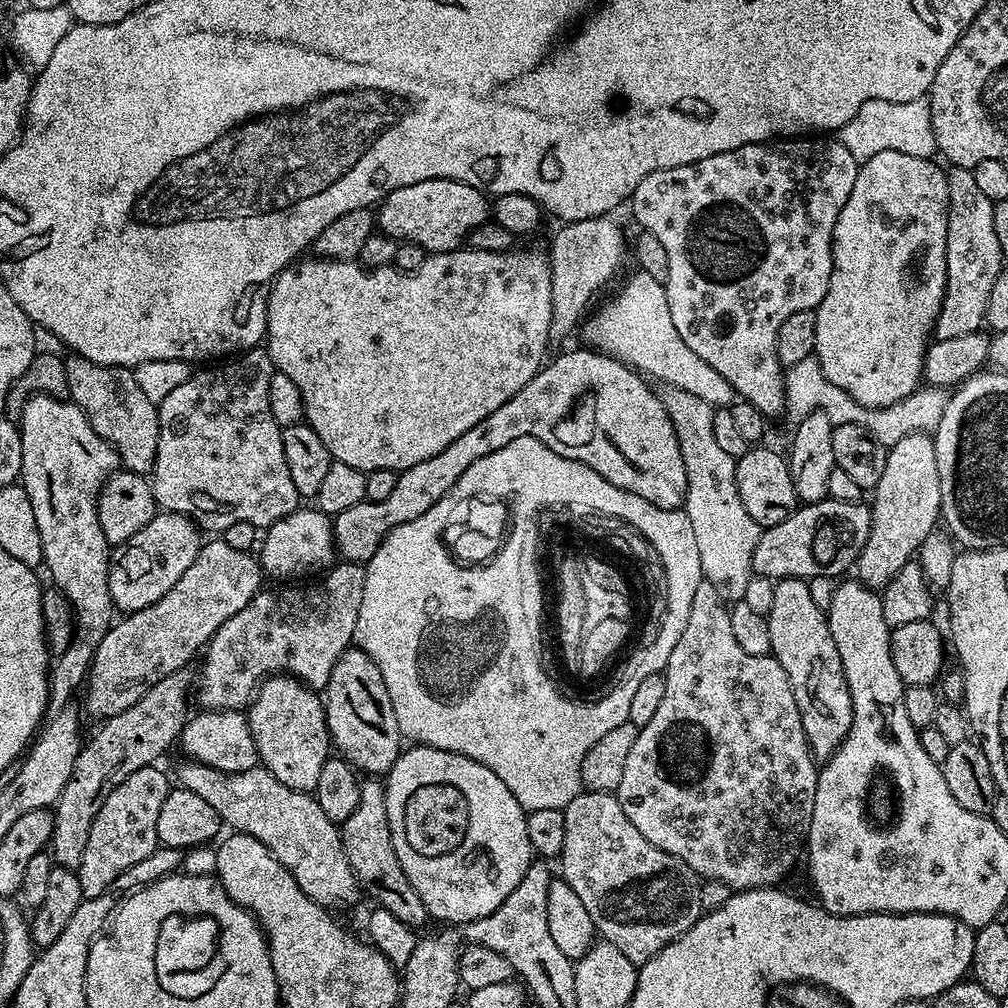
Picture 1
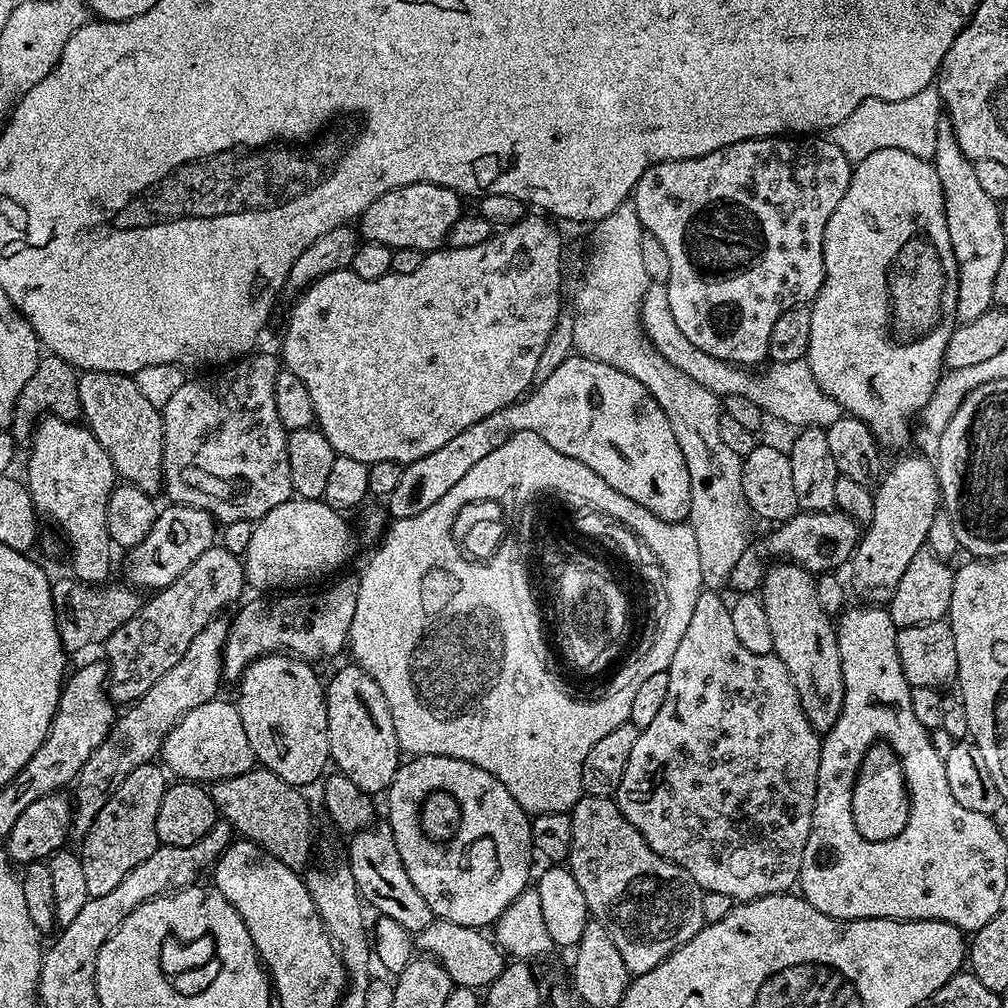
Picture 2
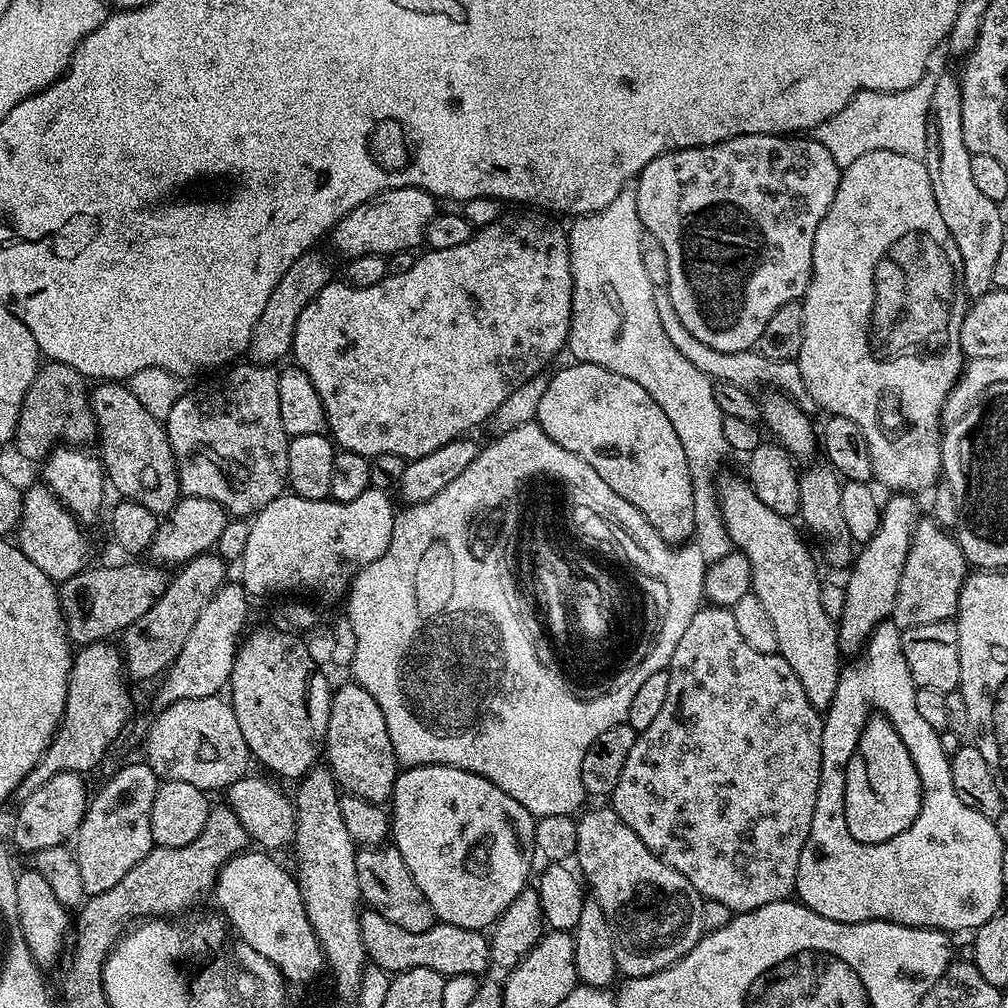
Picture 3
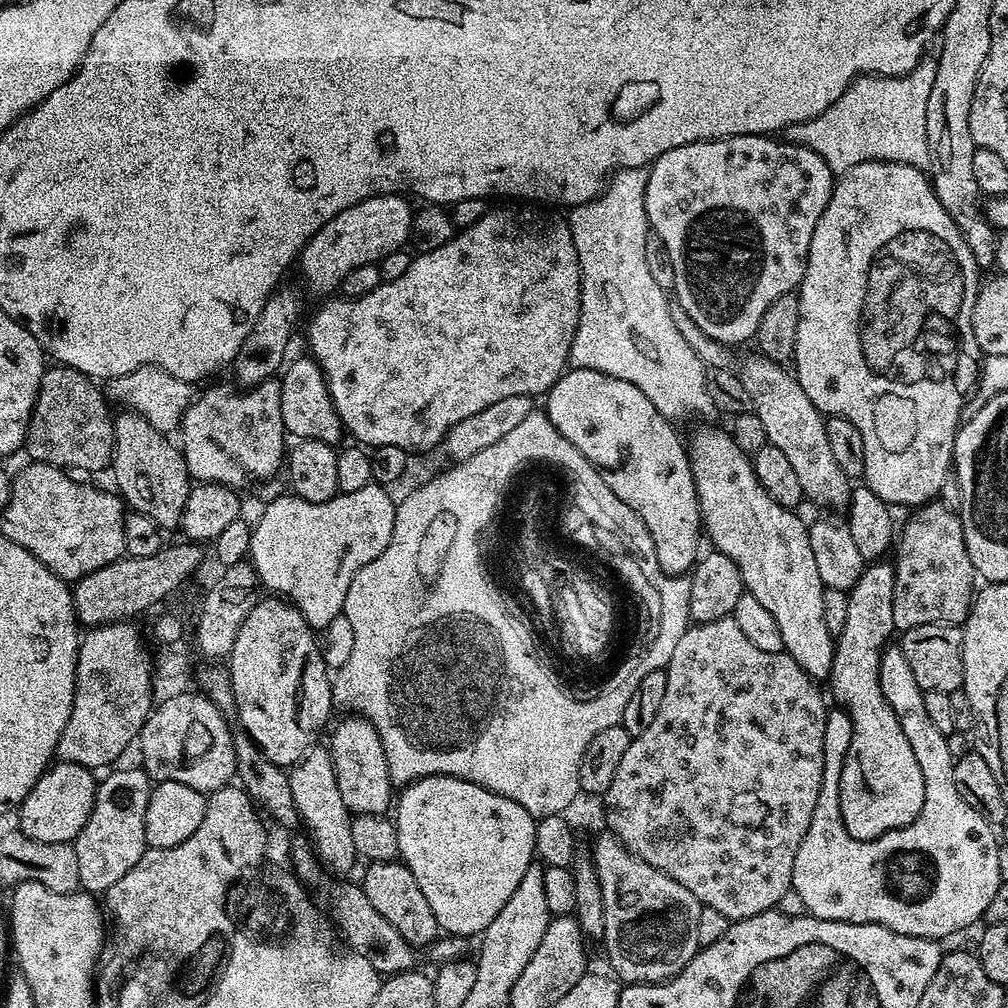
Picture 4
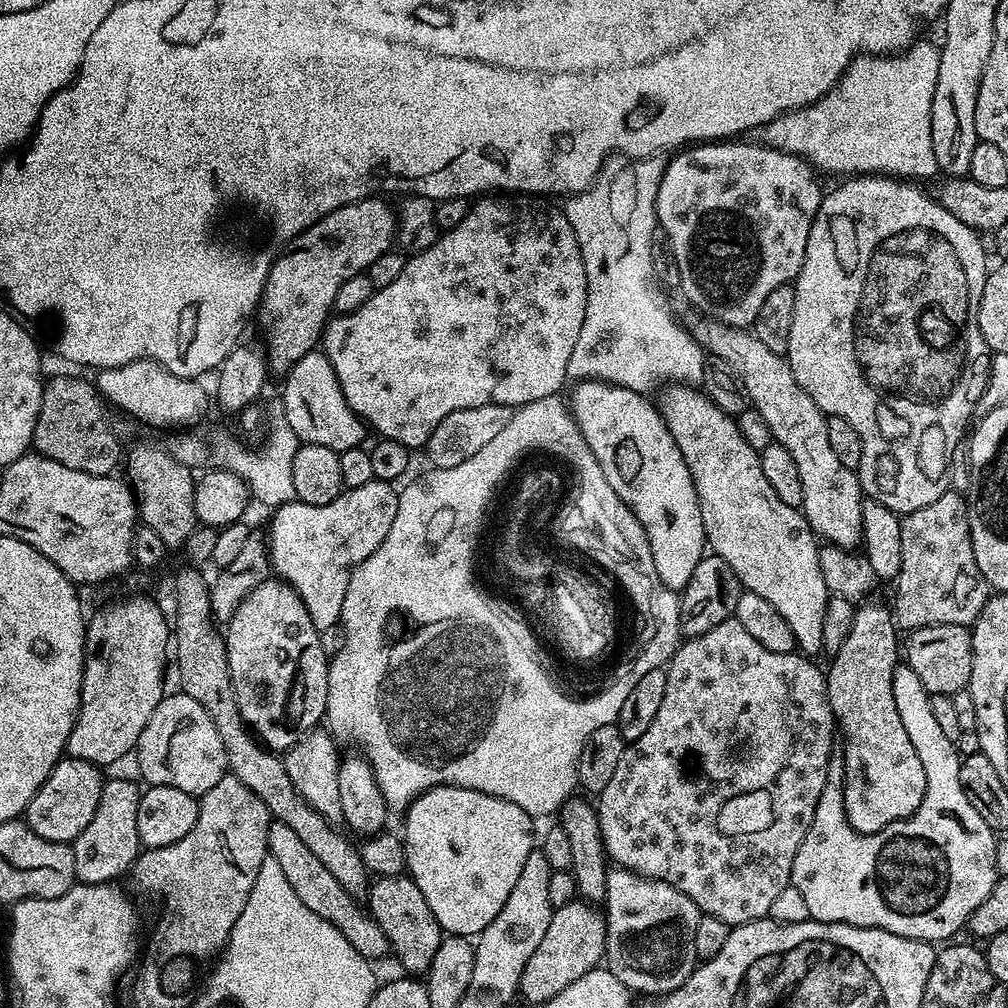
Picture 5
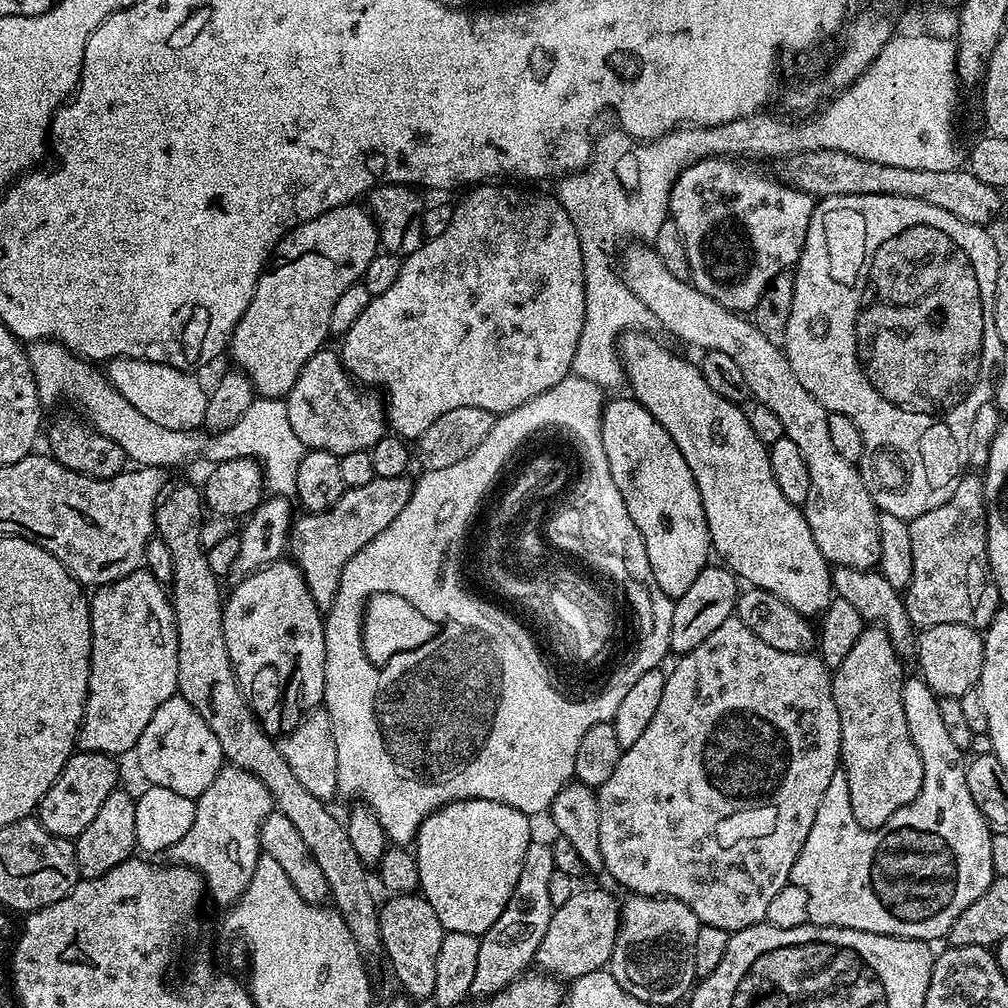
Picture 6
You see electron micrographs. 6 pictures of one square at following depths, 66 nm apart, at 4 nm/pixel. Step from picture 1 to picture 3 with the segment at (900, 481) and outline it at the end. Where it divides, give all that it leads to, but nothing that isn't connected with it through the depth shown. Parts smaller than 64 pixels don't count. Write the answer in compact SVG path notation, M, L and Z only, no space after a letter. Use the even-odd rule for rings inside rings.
M892 494L889 497L889 500L883 501L880 526L874 538L870 538L870 542L863 544L855 553L847 573L848 580L843 581L846 606L838 621L838 635L841 653L848 658L855 657L871 638L872 631L891 617L898 598L898 582L902 582L902 566L906 566L912 535L922 519L915 495Z

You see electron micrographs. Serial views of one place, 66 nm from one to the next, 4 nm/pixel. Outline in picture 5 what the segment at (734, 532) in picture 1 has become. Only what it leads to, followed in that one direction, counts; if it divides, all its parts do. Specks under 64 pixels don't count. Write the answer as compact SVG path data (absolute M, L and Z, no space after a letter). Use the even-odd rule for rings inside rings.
M659 155L620 158L617 161L617 164L605 163L585 192L567 197L562 204L566 222L570 222L574 238L578 238L582 266L586 266L586 318L582 318L582 334L578 334L578 343L570 354L568 375L576 382L603 380L605 384L617 384L645 394L651 393L655 384L699 385L706 353L687 327L680 328L679 322L664 305L663 298L656 293L650 258L652 237L658 232L656 195L665 161Z

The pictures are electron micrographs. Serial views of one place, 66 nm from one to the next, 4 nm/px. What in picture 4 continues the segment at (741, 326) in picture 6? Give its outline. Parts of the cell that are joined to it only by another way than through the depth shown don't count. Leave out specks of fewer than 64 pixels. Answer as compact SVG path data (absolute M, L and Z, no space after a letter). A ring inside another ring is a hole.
M753 354L748 364L738 368L738 375L746 390L750 390L752 412L762 420L767 443L778 446L778 450L786 454L794 474L798 474L805 497L816 504L825 504L828 510L847 509L853 481L838 467L826 439L825 417L816 409L814 402L806 398L806 390L802 390L795 375L785 365L775 364L759 354Z

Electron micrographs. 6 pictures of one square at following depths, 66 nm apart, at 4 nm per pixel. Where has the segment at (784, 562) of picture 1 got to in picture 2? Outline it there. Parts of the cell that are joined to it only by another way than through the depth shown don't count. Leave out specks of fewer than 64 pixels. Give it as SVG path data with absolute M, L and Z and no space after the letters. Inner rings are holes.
M801 510L790 519L777 523L775 528L776 532L762 537L757 544L756 541L749 543L748 548L742 550L742 558L734 562L734 570L728 579L730 588L734 590L733 593L756 592L763 585L766 565L773 558L798 564L813 574L836 572L843 564L845 567L851 561L852 553L856 551L856 543L860 541L862 535L861 525L839 510L826 512Z

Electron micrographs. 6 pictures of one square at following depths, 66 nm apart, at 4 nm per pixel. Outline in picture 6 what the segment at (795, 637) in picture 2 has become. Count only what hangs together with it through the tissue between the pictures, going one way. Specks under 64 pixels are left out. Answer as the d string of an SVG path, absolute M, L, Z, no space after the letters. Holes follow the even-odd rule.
M633 330L620 337L618 351L624 375L627 383L632 383L631 395L646 406L650 414L654 414L666 434L674 438L674 446L682 450L682 458L686 458L686 466L690 466L690 474L694 474L694 482L702 498L702 510L706 514L715 555L717 552L724 559L721 561L745 585L761 588L782 598L782 602L798 614L819 617L834 598L832 568L824 559L822 550L818 550L818 542L814 542L814 534L810 534L803 511L797 505L786 502L782 490L778 490L778 482L774 482L774 474L770 470L769 445L755 436L749 413L741 405L722 398L722 394L714 394L714 390L706 386L706 379L695 363L672 356L671 350L663 348L654 337L644 335L648 334Z

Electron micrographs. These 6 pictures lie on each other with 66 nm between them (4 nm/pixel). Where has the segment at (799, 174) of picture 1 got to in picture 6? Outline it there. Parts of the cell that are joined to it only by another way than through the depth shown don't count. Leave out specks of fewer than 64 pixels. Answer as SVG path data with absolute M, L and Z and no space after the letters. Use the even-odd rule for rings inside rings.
M707 156L704 160L687 164L678 174L668 194L668 214L671 220L676 223L678 234L682 238L682 246L686 252L686 262L688 263L688 280L706 298L712 298L714 302L718 302L724 308L729 308L732 312L741 314L751 313L760 301L760 296L768 289L768 284L775 276L795 269L797 262L800 261L801 248L804 245L806 230L814 207L814 197L810 193L804 193L801 189L784 184L775 175L769 174L767 176L766 173L759 172L752 164L755 163L745 162L740 158Z

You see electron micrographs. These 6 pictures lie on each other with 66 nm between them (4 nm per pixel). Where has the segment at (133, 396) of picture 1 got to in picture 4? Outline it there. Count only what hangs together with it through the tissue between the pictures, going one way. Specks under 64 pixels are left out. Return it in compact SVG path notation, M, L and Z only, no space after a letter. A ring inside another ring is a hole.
M117 411L112 426L114 450L110 473L116 479L115 491L131 511L146 514L146 518L153 520L161 530L179 529L190 487L183 451L173 441L172 445L165 433L154 430L154 426L137 412Z

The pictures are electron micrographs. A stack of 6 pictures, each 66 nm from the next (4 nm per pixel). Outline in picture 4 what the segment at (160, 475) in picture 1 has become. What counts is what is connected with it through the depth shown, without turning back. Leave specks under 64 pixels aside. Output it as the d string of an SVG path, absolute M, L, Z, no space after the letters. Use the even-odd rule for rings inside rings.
M273 378L271 380L263 380L260 384L254 384L245 387L241 390L239 387L231 386L227 388L226 385L220 384L217 388L208 388L204 393L197 395L193 399L192 405L186 410L186 414L180 419L180 427L178 429L179 447L182 449L184 454L184 461L188 467L188 475L193 481L203 482L205 484L227 484L229 486L240 486L243 482L244 476L249 476L252 480L260 480L259 482L268 482L273 479L272 476L276 471L281 471L282 465L286 460L286 433L284 431L284 423L282 422L282 402L280 401L280 381L279 379Z

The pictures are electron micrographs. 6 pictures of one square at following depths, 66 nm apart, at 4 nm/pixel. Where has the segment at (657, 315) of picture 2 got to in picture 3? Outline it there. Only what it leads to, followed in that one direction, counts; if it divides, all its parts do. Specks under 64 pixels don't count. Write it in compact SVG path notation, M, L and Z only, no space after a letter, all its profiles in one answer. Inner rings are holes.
M657 291L656 305L658 306L658 318L662 318L664 333L673 337L678 350L682 354L686 354L686 358L690 358L690 362L694 362L694 366L698 366L698 370L702 370L702 374L711 376L713 381L730 382L734 386L742 386L749 390L757 390L756 388L764 388L767 384L773 384L776 387L773 389L792 397L797 402L808 400L808 391L802 382L800 366L796 360L771 360L758 350L719 352L706 346L706 342L698 342L698 338L694 338L694 334L690 334L690 330L686 330L686 326L682 326L682 318L678 318L678 310L674 310L667 291Z

